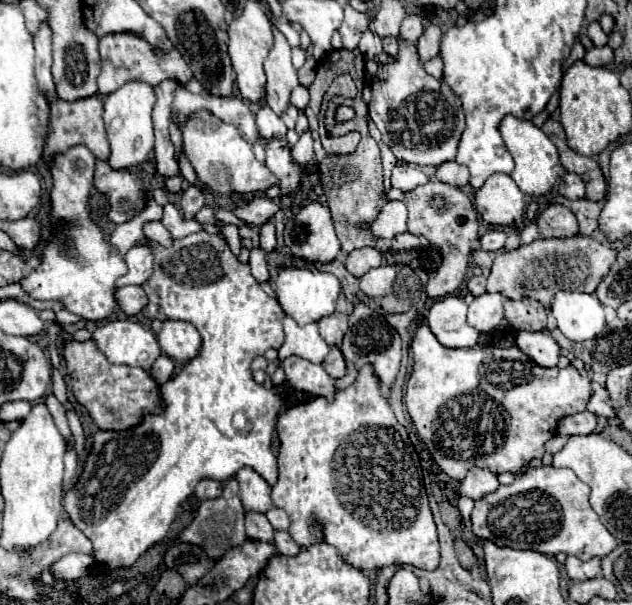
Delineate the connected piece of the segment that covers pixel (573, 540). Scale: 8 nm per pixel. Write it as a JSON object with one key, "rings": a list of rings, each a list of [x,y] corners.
{"rings":[[[552,465],[528,467],[512,485],[500,485],[494,493],[480,497],[472,511],[472,531],[500,547],[532,549],[550,557],[566,553],[582,561],[604,557],[616,547],[616,539],[590,505],[590,487],[572,469],[556,469]]]}

